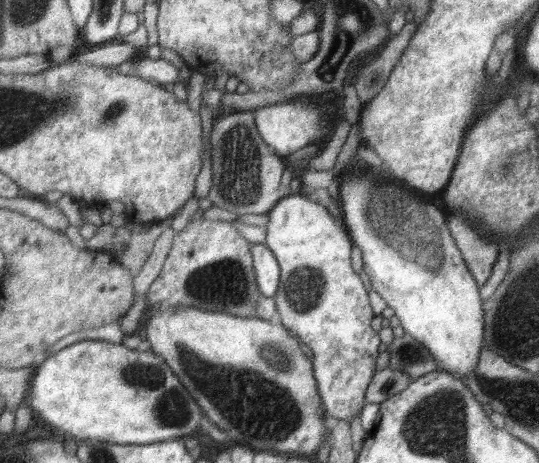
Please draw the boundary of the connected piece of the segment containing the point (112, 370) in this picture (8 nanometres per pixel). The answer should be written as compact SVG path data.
M83 340L79 343L74 343L73 347L67 346L61 351L47 357L47 360L43 362L43 365L39 367L35 378L33 378L32 389L29 396L31 397L31 407L34 411L40 415L40 417L49 424L59 428L63 431L67 431L69 436L75 435L75 437L81 437L81 440L97 439L97 441L109 441L109 443L121 443L121 445L127 445L127 443L157 443L157 441L169 441L171 439L183 439L185 435L193 435L195 429L201 427L203 419L205 419L205 409L193 395L192 391L185 385L184 380L177 375L177 372L171 367L171 364L162 355L157 352L142 351L136 349L130 349L124 344L110 343L109 340Z

